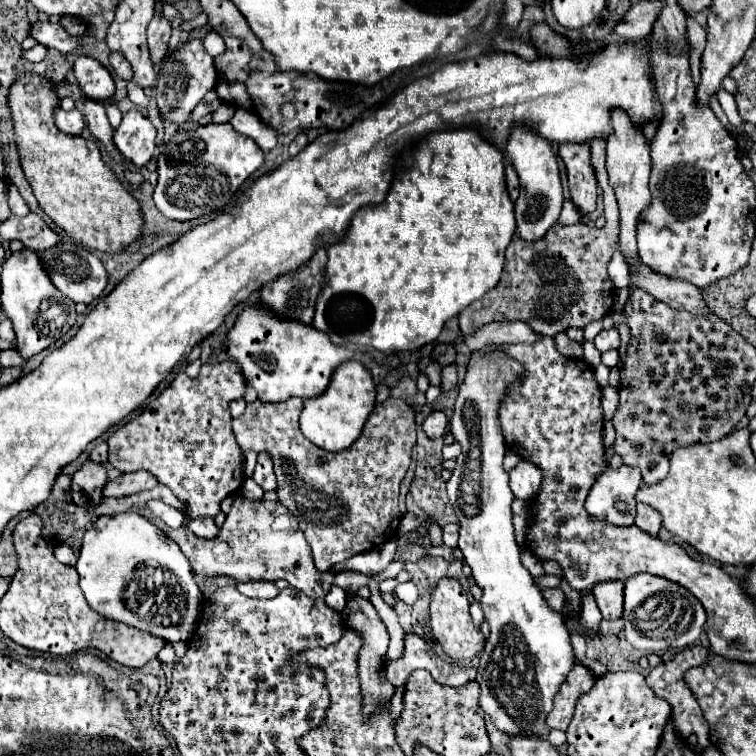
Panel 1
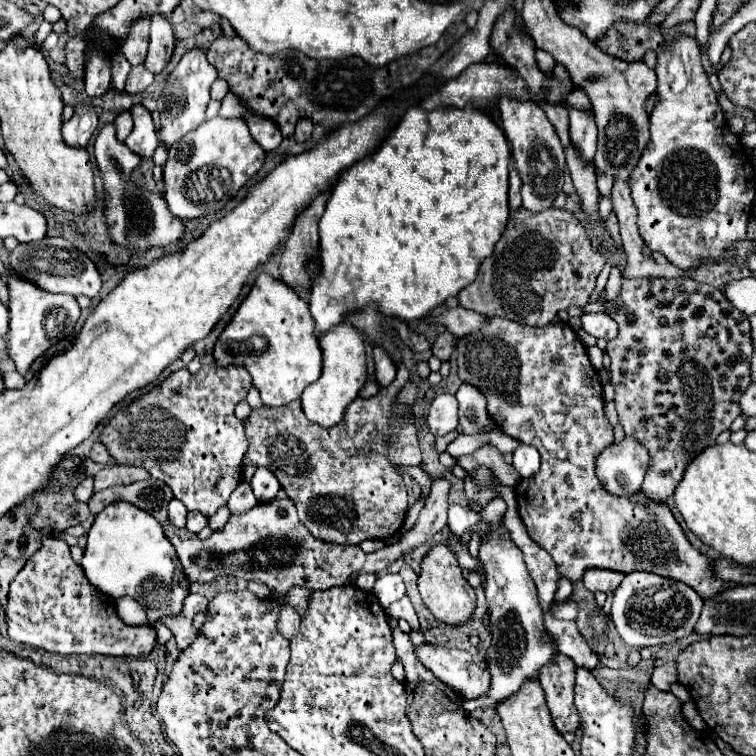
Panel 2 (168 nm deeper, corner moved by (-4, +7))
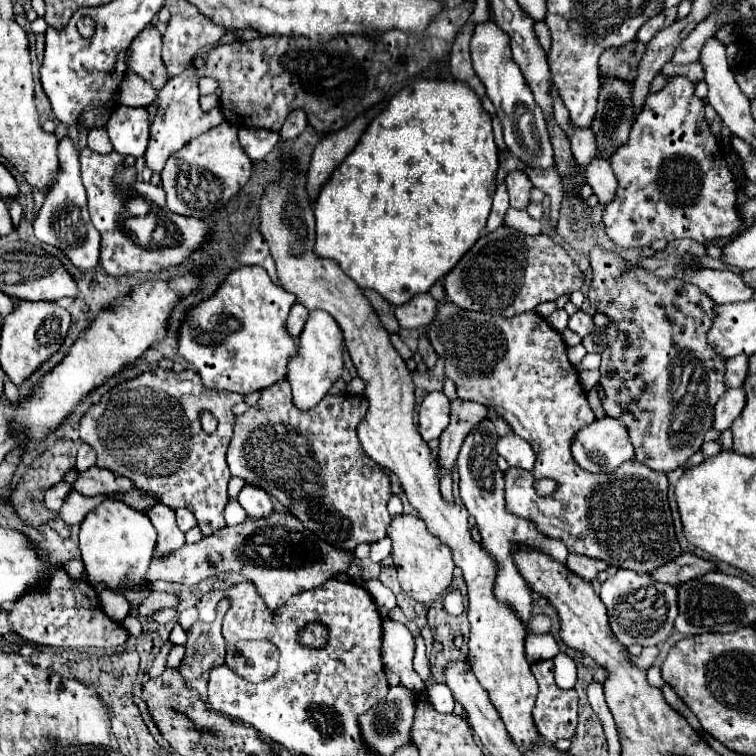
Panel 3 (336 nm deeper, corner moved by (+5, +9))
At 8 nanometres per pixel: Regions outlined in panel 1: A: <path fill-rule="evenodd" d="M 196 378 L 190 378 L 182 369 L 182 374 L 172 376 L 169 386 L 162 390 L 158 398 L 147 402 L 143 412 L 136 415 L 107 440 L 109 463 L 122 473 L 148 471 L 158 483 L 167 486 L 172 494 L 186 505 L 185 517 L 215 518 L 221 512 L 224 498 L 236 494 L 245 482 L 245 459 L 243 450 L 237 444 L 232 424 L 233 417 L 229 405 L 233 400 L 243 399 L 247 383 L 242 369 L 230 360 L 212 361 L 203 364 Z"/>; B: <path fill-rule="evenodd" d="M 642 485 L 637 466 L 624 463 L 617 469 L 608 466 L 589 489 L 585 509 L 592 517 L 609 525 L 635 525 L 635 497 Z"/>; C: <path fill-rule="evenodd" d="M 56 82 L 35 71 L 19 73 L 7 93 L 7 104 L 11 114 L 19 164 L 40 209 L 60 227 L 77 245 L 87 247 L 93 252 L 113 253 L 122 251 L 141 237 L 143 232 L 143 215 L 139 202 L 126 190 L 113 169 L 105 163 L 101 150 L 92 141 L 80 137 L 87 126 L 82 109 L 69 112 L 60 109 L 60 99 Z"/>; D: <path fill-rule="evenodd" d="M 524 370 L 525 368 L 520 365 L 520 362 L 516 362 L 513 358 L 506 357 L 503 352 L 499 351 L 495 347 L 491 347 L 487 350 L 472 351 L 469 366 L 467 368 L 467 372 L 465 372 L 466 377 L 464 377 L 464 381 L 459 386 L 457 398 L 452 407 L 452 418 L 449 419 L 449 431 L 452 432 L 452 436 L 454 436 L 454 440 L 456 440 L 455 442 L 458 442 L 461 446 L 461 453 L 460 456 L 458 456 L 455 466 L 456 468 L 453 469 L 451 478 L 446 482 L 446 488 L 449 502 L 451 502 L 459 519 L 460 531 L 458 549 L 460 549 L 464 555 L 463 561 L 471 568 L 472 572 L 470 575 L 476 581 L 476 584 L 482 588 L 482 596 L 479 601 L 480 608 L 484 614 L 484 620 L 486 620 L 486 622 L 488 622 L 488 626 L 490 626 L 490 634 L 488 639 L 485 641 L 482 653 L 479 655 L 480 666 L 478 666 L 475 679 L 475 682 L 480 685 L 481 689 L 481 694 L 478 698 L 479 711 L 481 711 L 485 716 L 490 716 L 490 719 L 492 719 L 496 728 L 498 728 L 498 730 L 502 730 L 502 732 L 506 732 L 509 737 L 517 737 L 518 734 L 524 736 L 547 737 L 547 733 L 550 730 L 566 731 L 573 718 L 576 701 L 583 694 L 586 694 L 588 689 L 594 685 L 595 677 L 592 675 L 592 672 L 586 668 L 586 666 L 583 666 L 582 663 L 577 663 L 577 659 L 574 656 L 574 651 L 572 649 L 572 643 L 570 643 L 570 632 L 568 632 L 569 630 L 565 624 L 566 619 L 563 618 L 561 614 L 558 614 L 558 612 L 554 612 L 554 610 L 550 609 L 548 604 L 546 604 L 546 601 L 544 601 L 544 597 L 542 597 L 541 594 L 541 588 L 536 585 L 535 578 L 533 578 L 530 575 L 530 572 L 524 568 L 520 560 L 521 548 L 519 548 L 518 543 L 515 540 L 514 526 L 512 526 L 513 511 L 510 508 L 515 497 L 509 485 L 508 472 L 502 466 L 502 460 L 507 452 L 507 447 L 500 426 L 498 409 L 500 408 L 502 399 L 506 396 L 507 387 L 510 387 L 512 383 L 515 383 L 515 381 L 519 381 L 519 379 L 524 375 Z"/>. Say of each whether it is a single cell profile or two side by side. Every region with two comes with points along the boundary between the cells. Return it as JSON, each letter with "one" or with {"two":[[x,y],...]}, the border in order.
{"A":"one","B":"one","C":{"two":[[59,108],[54,115],[55,125],[65,134],[77,135],[79,137]]},"D":{"two":[[576,662],[559,685],[552,707],[547,712],[545,722],[548,730]]}}

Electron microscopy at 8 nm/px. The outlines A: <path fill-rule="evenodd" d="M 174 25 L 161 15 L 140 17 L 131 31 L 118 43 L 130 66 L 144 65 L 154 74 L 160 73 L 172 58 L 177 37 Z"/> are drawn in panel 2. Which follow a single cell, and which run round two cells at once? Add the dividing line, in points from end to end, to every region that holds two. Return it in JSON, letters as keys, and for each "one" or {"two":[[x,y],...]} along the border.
{"A":{"two":[[151,16],[149,19],[148,48],[143,64]]}}

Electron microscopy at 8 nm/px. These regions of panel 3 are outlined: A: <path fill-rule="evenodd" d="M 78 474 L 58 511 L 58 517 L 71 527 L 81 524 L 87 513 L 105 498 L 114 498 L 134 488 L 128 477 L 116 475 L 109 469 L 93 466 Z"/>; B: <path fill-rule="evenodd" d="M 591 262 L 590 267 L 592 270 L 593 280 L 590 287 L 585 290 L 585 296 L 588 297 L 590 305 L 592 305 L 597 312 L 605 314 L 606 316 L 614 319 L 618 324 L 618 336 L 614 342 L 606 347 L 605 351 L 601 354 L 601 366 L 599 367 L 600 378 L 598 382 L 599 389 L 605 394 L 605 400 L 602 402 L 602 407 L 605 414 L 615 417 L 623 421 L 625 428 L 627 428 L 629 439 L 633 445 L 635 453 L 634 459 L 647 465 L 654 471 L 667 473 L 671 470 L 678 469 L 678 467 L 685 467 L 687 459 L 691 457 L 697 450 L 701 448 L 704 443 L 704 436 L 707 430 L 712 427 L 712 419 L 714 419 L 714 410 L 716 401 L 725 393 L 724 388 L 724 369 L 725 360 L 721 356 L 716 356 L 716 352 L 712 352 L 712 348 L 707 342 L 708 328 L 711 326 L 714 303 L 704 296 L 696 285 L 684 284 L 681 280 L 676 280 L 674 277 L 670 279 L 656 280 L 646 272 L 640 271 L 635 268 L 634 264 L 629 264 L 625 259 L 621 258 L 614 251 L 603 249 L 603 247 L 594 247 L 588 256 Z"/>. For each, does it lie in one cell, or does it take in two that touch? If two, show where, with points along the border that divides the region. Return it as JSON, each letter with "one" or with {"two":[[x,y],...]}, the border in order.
{"A":{"two":[[72,490],[74,489],[85,496],[104,495],[106,497]]},"B":"one"}

